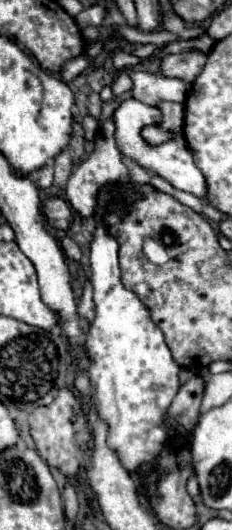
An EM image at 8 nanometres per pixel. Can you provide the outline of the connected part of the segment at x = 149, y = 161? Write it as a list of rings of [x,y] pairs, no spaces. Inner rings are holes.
[[[128,98],[128,100],[122,100],[118,108],[114,108],[112,112],[112,122],[116,126],[116,146],[120,150],[120,154],[142,166],[146,172],[154,174],[154,176],[160,176],[164,178],[166,182],[170,182],[176,190],[186,190],[198,198],[204,198],[206,196],[206,180],[202,176],[202,172],[198,170],[194,158],[192,158],[192,152],[184,140],[182,134],[176,134],[172,140],[168,142],[162,142],[162,144],[150,144],[144,136],[142,136],[142,128],[146,126],[154,126],[162,120],[162,110],[156,108],[156,106],[148,106],[148,104],[142,104],[140,100],[134,100],[134,98]]]

